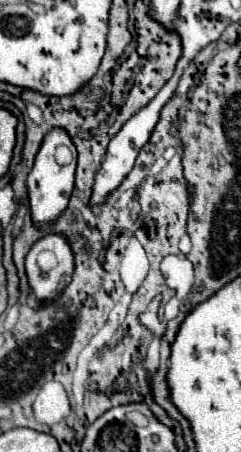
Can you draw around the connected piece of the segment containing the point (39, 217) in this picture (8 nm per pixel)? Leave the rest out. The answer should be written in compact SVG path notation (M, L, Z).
M59 128L51 130L45 136L45 140L41 144L41 150L35 158L35 164L33 164L33 168L27 176L27 196L29 196L29 206L31 206L31 220L37 228L57 220L65 212L65 206L69 204L69 196L71 196L71 190L73 190L73 182L75 182L75 164L77 164L77 160L73 160L67 166L59 166L57 160L55 160L55 150L61 144L73 148L73 144L71 144L65 130L59 130Z

